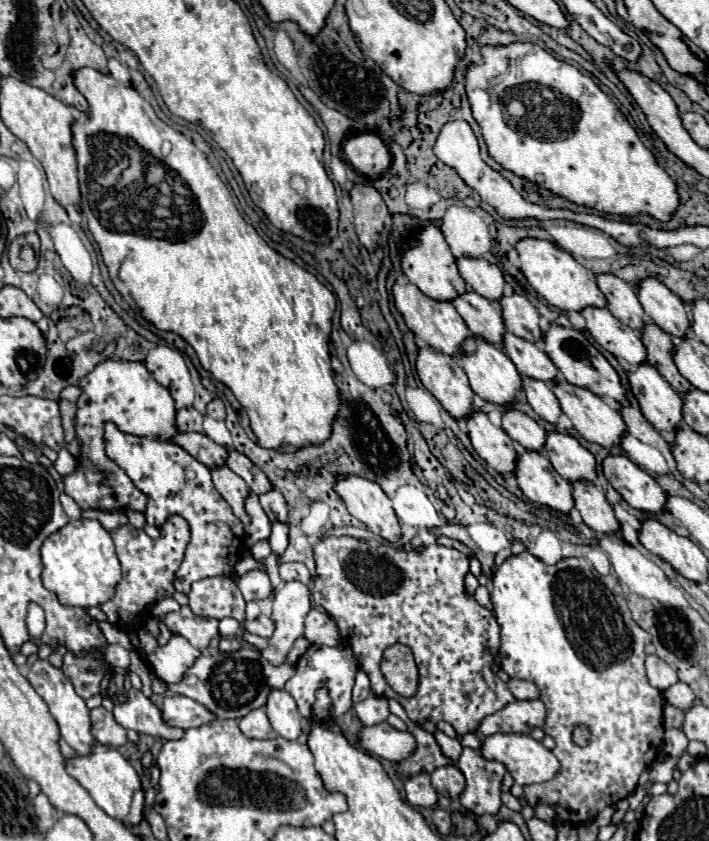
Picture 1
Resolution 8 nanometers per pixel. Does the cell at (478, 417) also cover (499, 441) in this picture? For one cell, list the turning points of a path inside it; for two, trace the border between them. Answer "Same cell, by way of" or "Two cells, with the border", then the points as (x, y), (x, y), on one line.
Same cell, by way of (485, 431)

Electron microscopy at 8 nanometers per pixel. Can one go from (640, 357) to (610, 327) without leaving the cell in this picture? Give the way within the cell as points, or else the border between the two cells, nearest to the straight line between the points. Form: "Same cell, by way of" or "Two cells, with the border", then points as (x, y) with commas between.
Same cell, by way of (624, 341)

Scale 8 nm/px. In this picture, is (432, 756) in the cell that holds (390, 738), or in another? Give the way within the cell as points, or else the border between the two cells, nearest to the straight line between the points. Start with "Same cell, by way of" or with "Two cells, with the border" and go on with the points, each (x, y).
Two cells, with the border (395, 762), (408, 756), (409, 752), (412, 752), (416, 746), (416, 738), (408, 731)

